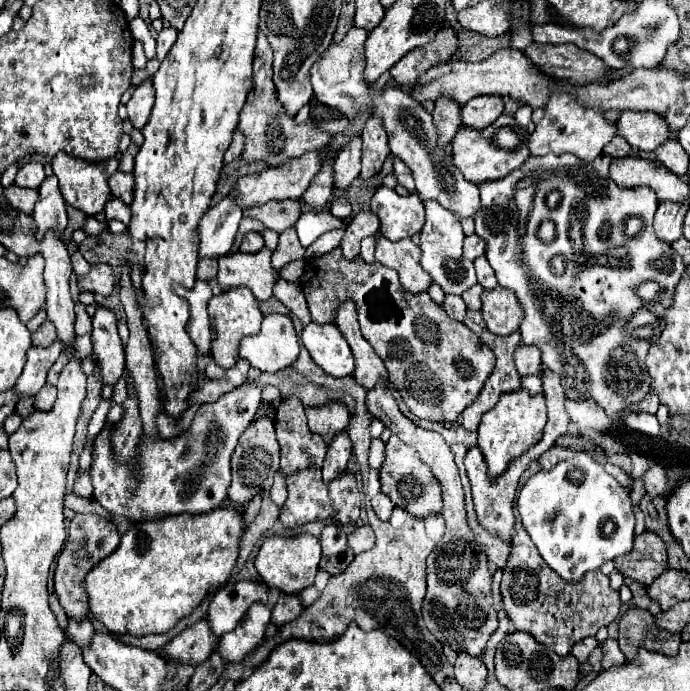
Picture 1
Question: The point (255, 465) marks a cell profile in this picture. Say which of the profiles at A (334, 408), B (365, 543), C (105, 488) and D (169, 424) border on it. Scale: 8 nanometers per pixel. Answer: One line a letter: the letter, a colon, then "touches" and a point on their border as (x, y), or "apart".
A: apart
B: apart
C: touches (231, 456)
D: apart

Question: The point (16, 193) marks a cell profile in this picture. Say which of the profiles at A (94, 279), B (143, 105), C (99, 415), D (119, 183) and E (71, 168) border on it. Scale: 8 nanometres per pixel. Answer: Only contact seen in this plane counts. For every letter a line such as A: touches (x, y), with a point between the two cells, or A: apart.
A: apart
B: apart
C: apart
D: apart
E: apart

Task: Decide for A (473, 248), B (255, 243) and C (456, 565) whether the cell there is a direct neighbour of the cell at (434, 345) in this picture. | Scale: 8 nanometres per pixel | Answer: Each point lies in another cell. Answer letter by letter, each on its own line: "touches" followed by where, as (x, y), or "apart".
A: apart
B: apart
C: touches (388, 382)

